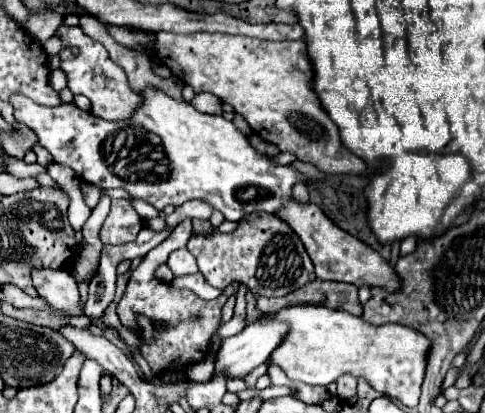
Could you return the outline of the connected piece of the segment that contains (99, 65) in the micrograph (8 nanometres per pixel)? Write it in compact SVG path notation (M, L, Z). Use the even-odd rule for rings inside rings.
M61 26L57 30L57 36L67 44L67 48L59 54L61 70L67 74L67 88L73 94L87 96L93 104L95 116L99 116L103 120L127 120L133 116L133 112L137 112L137 108L141 108L141 96L137 96L133 90L129 90L123 68L117 66L109 58L103 44L91 40L79 26L75 26L75 28ZM73 46L77 46L81 50L79 56L73 56L73 52L71 52Z

